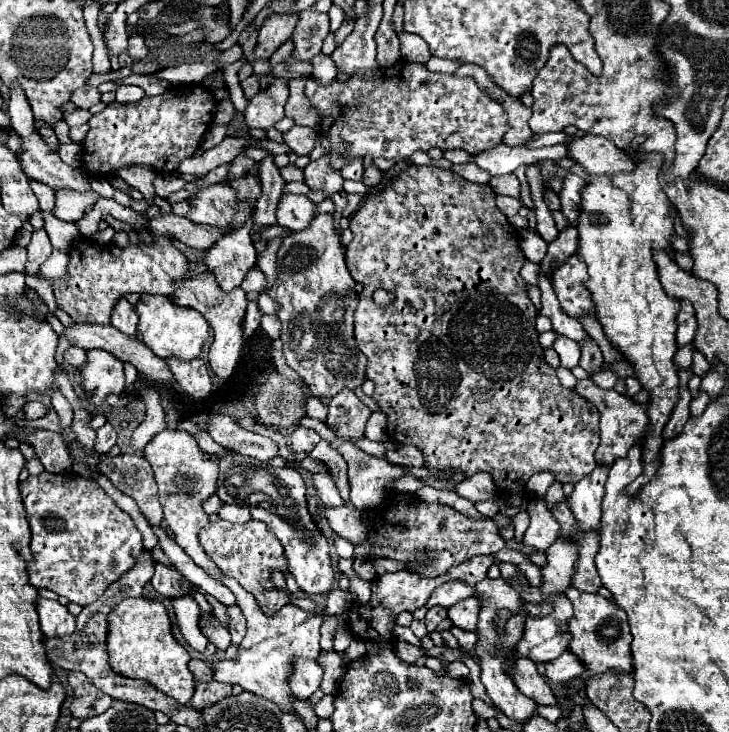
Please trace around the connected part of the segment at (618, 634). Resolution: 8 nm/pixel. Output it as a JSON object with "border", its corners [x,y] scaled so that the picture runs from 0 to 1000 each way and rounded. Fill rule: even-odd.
{"border":[[[781,802],[775,816],[783,821],[786,827],[786,843],[778,846],[781,854],[781,865],[783,865],[783,876],[781,876],[781,889],[786,895],[794,898],[794,903],[802,908],[802,919],[791,928],[786,928],[783,933],[778,933],[778,939],[783,944],[794,944],[794,939],[800,939],[800,933],[805,933],[813,922],[819,919],[830,919],[830,917],[844,917],[844,919],[866,919],[868,908],[866,908],[866,865],[863,865],[863,854],[860,854],[860,840],[855,835],[849,835],[849,829],[819,813],[819,810],[802,810],[794,807],[789,802]]]}

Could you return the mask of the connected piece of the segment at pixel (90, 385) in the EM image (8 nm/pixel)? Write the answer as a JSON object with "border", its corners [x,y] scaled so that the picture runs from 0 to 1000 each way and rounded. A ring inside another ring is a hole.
{"border":[[[141,477],[119,480],[119,496],[108,501],[114,515],[114,534],[128,556],[139,556],[150,540],[171,537],[169,496]]]}

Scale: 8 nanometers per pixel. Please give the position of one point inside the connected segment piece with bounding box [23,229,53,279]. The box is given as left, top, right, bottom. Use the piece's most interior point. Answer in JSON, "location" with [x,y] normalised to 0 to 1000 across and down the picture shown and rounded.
{"location":[53,340]}

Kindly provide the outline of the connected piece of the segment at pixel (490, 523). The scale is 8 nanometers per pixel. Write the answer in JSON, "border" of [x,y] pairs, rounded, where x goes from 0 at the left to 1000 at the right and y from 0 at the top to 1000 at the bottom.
{"border":[[[536,673],[512,701],[503,701],[503,739],[487,745],[484,761],[534,761],[556,769],[564,783],[602,788],[621,772],[652,758],[676,758],[690,747],[693,739],[676,709],[649,712],[610,687],[572,684],[569,673]]]}

